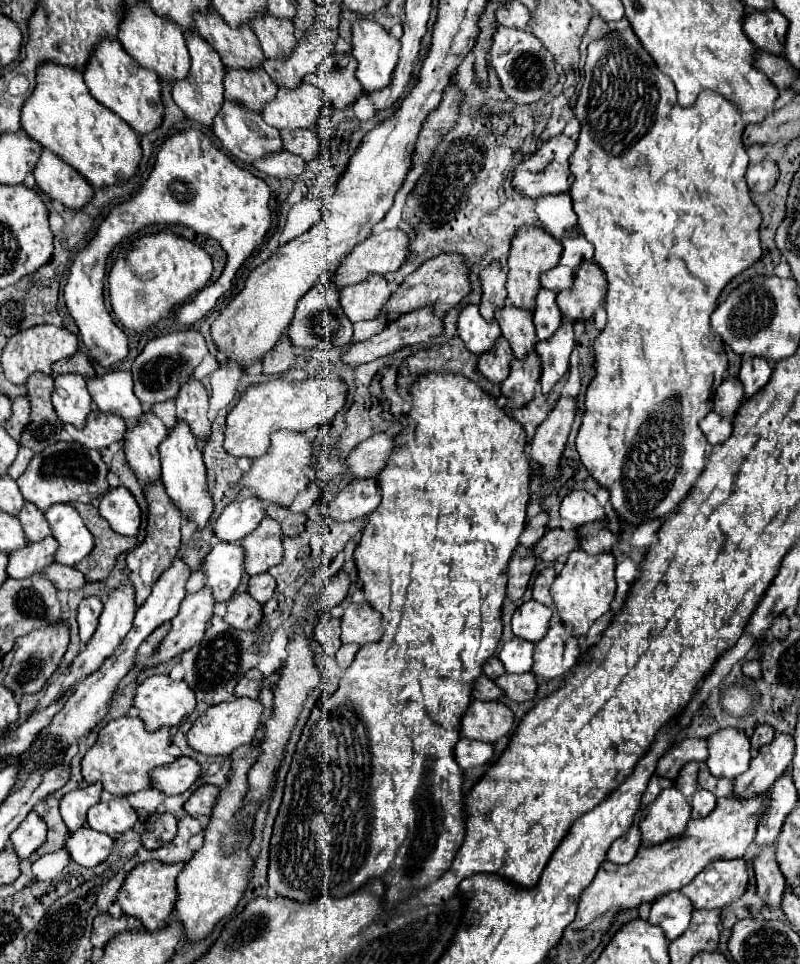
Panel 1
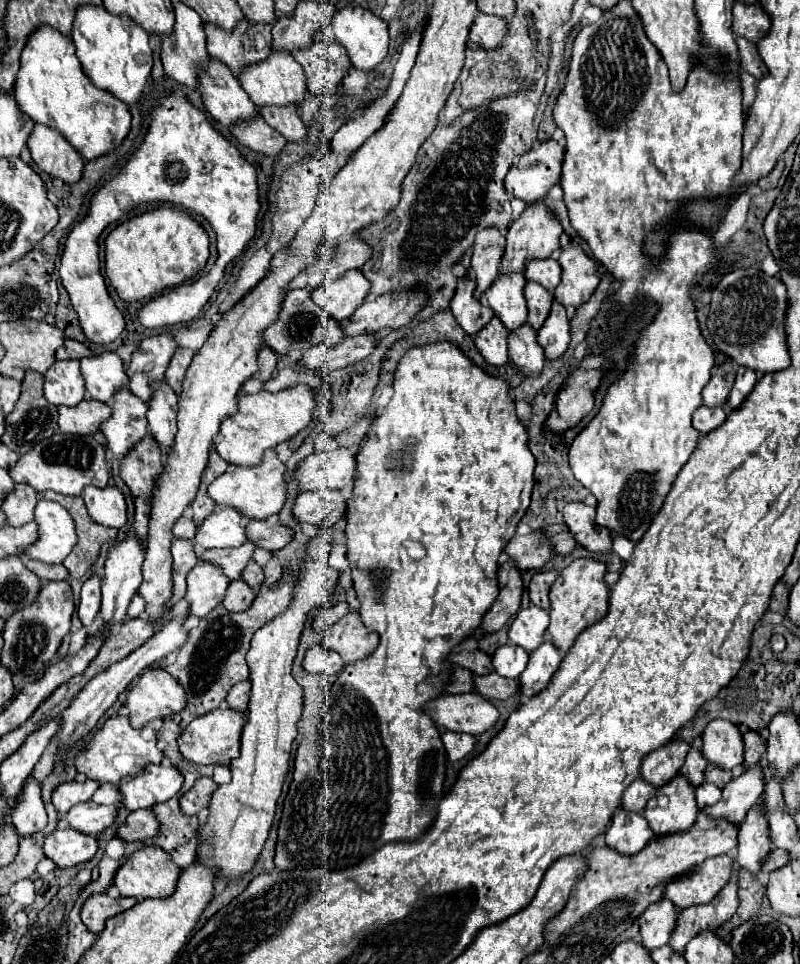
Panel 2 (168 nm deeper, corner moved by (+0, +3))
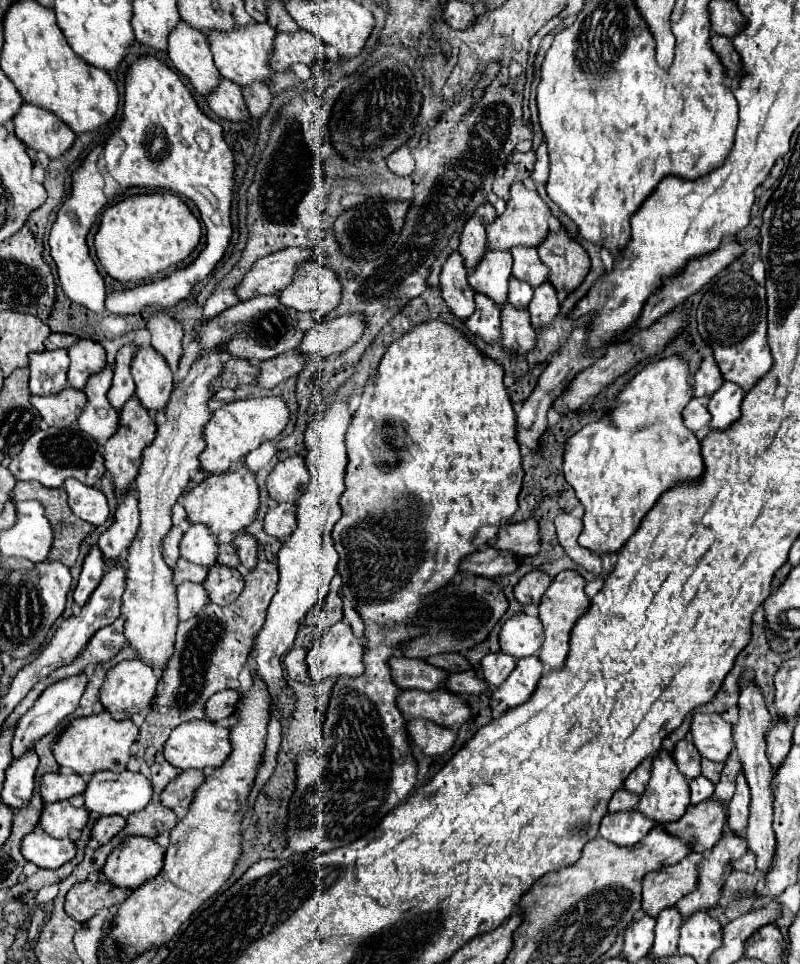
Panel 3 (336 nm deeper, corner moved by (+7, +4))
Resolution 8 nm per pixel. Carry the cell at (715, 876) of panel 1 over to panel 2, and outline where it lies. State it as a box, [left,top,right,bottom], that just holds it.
[665,855,735,909]

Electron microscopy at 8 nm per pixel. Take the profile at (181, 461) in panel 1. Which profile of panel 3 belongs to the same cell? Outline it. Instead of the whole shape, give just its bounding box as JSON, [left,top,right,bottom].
[132,344,174,410]

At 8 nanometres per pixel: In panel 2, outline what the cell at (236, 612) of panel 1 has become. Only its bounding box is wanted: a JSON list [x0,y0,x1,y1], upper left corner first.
[223,579,255,613]

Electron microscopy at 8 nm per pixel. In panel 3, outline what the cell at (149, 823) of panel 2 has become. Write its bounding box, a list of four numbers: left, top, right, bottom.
[92,816,126,844]

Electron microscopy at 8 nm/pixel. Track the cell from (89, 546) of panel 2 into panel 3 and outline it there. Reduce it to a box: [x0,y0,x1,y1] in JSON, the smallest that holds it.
[10,480,94,566]

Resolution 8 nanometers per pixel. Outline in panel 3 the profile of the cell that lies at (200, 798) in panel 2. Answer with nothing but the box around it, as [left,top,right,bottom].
[160,770,204,808]

